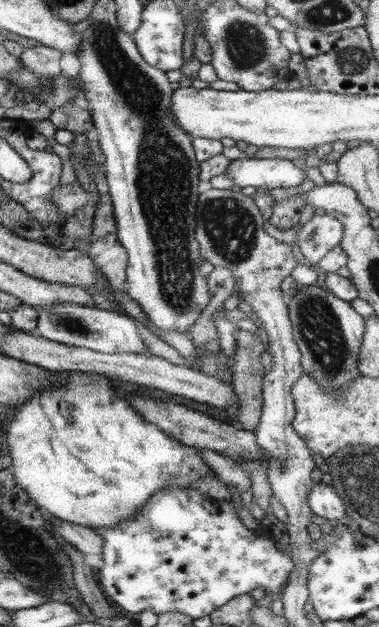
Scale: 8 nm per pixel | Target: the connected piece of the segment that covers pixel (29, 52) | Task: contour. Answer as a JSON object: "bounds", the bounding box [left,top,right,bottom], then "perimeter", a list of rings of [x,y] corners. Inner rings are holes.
{"bounds":[20,45,65,80],"perimeter":[[[43,45],[26,48],[20,56],[24,66],[28,66],[42,80],[52,80],[60,75],[60,63],[64,58],[65,55],[59,50]]]}

